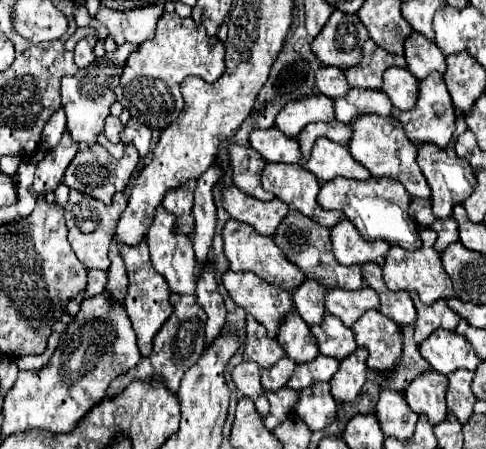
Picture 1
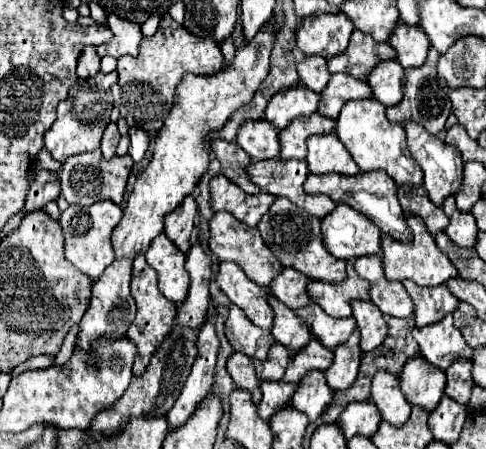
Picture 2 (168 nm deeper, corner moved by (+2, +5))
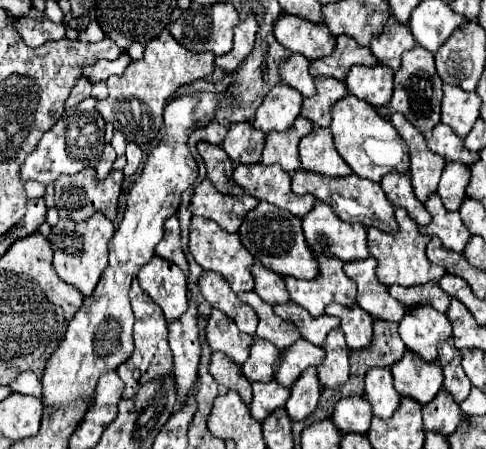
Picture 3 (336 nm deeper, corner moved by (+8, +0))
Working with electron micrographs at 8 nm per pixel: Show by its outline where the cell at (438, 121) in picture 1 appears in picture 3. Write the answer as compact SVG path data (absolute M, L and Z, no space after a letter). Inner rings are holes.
M416 45L414 49L404 53L402 67L394 75L394 95L390 103L378 109L378 113L386 119L390 119L390 115L394 113L404 113L406 119L426 135L434 125L440 123L440 101L442 101L442 79L438 77L434 67L434 55L422 45Z

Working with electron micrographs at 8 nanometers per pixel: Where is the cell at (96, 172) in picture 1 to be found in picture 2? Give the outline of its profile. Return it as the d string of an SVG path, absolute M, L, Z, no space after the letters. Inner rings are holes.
M100 148L92 150L92 152L82 152L82 154L70 156L64 160L62 174L60 174L62 196L68 200L68 204L80 204L80 206L90 206L90 204L94 204L98 200L106 200L106 198L120 204L132 164L134 164L134 160L130 158L130 154L114 156L114 158L106 160L102 156Z

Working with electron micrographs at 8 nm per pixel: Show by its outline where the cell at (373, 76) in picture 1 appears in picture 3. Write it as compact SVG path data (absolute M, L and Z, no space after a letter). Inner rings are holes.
M348 35L336 37L336 47L332 55L324 59L314 59L310 63L310 75L312 77L334 77L344 79L346 71L352 65L376 65L376 57L370 53L368 47L360 47L354 39Z

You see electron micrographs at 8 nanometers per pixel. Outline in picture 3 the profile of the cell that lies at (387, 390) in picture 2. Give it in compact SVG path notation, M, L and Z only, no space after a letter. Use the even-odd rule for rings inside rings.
M372 367L366 373L366 399L370 401L374 415L380 419L390 419L400 403L400 393L394 389L390 367Z

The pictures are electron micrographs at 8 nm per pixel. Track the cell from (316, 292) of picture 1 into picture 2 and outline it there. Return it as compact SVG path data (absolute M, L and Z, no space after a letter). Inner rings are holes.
M284 268L282 274L274 278L270 290L288 308L298 310L298 308L304 308L306 304L310 304L310 298L308 298L308 292L306 292L308 282L310 280L302 272L292 270L292 268Z

